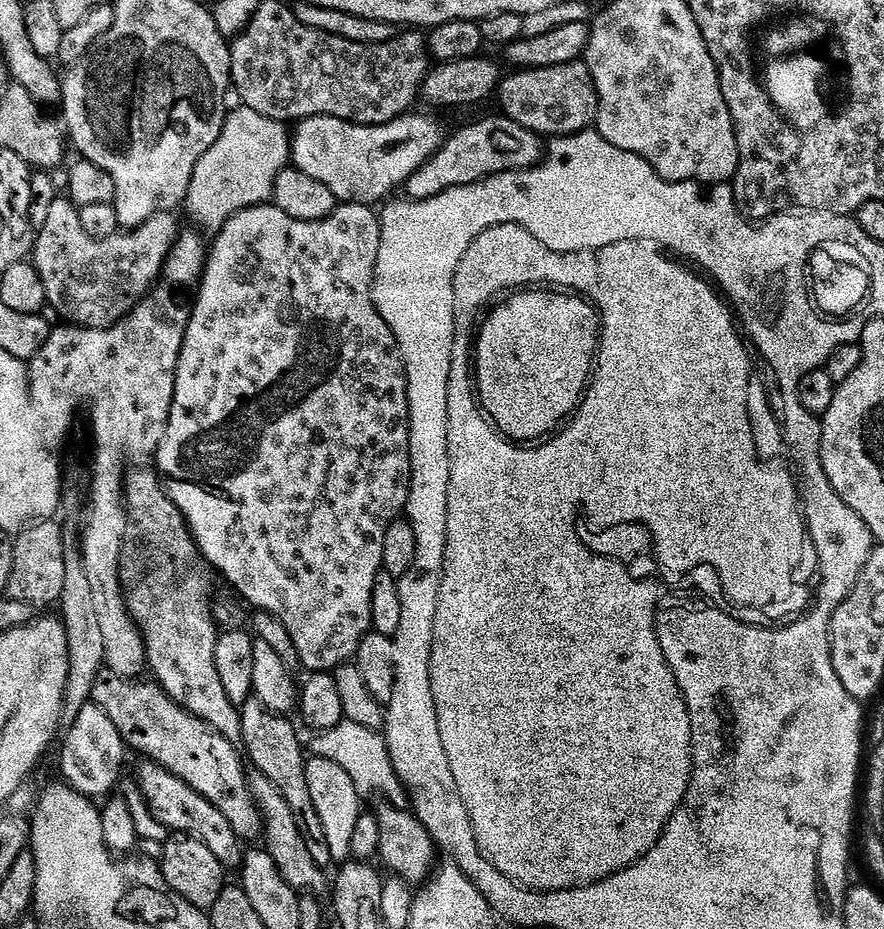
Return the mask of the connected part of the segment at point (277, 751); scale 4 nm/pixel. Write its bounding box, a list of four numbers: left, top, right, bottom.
[239,698,334,870]

